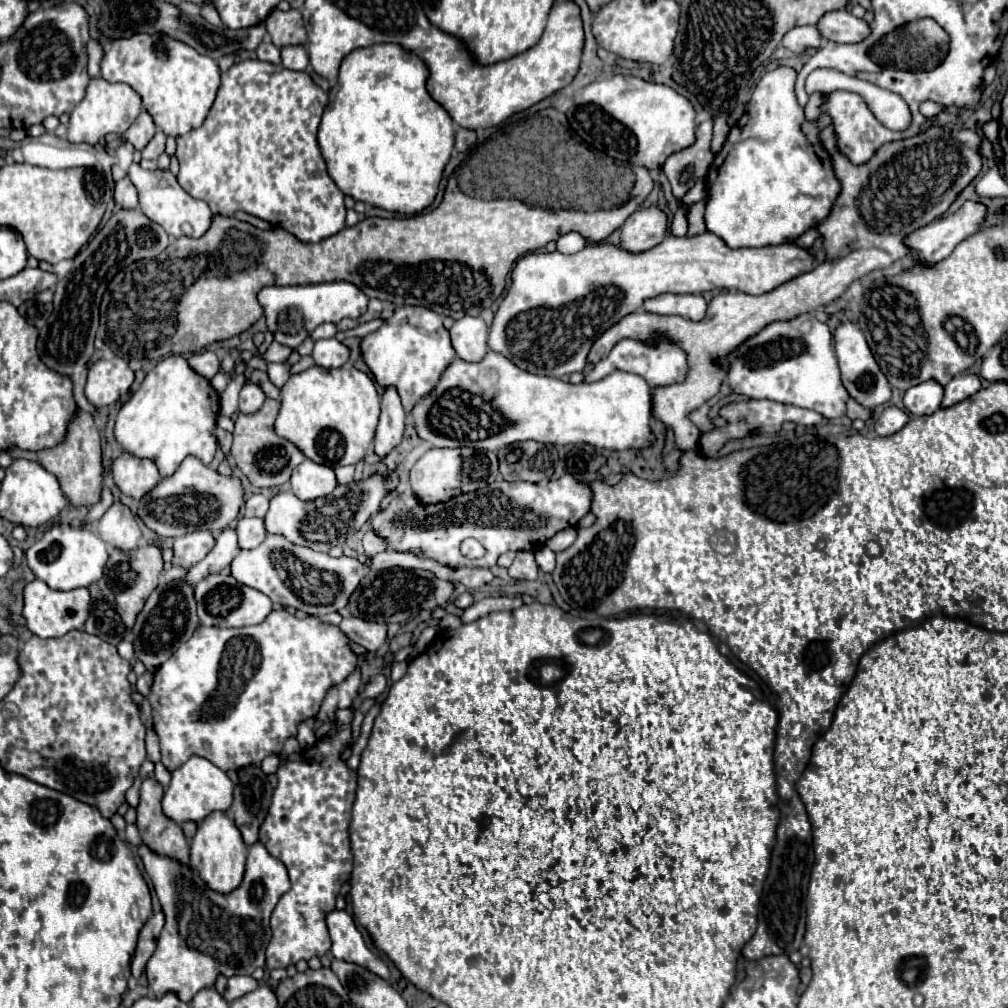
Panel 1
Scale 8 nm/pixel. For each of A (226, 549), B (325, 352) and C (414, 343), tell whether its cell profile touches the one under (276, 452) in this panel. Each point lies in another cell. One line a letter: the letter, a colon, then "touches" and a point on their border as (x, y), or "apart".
A: apart
B: apart
C: apart

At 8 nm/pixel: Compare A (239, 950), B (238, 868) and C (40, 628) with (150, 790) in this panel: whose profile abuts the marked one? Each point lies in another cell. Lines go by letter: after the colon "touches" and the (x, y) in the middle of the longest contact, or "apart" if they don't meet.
A: touches (164, 855)
B: touches (189, 850)
C: apart

